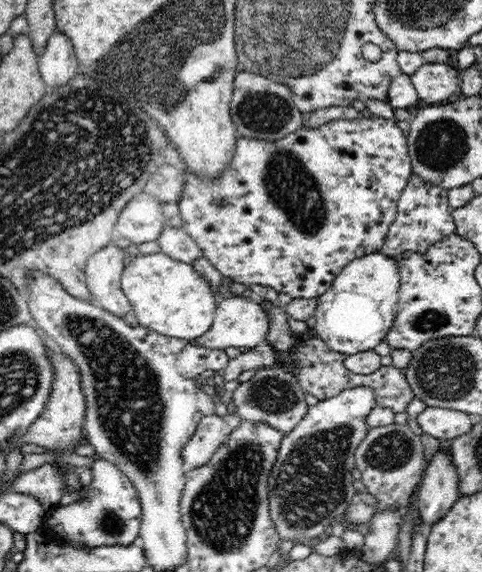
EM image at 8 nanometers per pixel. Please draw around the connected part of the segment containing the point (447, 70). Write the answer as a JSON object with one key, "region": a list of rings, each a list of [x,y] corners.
{"region":[[[424,63],[411,74],[418,98],[429,105],[445,104],[461,92],[459,70],[446,63]]]}

